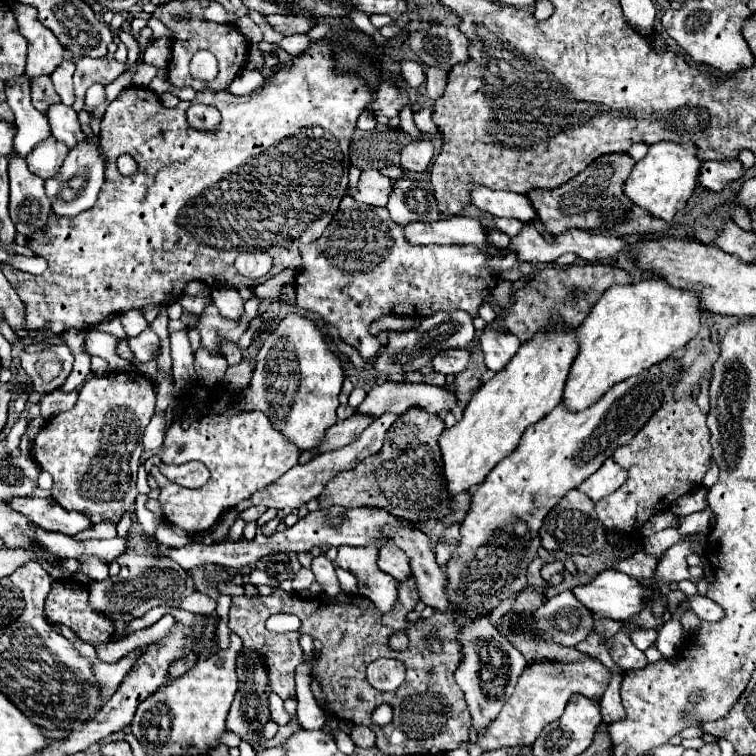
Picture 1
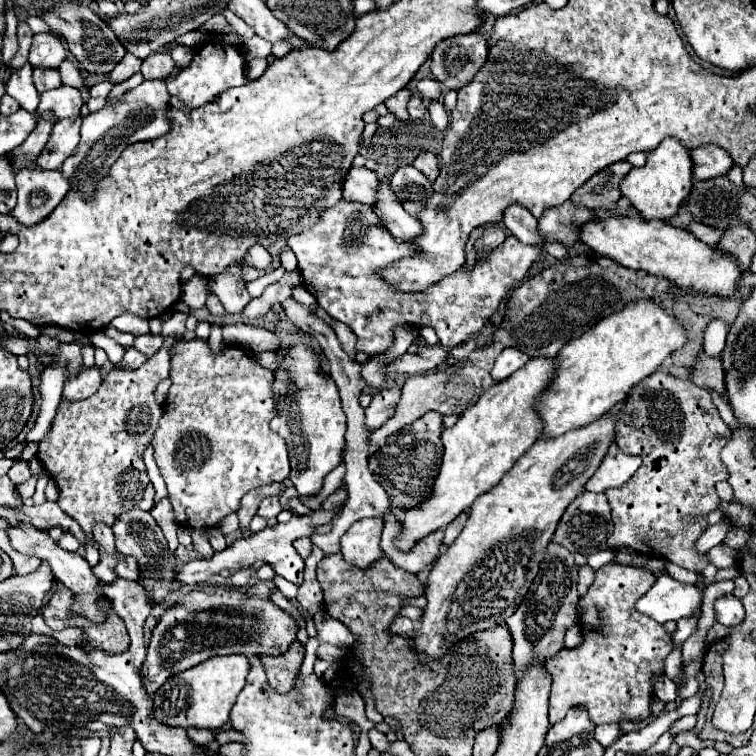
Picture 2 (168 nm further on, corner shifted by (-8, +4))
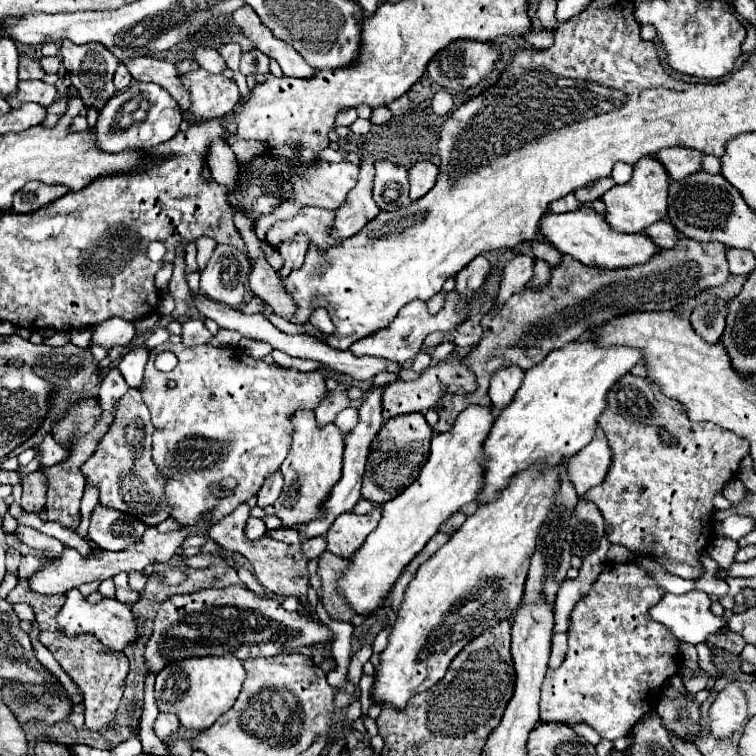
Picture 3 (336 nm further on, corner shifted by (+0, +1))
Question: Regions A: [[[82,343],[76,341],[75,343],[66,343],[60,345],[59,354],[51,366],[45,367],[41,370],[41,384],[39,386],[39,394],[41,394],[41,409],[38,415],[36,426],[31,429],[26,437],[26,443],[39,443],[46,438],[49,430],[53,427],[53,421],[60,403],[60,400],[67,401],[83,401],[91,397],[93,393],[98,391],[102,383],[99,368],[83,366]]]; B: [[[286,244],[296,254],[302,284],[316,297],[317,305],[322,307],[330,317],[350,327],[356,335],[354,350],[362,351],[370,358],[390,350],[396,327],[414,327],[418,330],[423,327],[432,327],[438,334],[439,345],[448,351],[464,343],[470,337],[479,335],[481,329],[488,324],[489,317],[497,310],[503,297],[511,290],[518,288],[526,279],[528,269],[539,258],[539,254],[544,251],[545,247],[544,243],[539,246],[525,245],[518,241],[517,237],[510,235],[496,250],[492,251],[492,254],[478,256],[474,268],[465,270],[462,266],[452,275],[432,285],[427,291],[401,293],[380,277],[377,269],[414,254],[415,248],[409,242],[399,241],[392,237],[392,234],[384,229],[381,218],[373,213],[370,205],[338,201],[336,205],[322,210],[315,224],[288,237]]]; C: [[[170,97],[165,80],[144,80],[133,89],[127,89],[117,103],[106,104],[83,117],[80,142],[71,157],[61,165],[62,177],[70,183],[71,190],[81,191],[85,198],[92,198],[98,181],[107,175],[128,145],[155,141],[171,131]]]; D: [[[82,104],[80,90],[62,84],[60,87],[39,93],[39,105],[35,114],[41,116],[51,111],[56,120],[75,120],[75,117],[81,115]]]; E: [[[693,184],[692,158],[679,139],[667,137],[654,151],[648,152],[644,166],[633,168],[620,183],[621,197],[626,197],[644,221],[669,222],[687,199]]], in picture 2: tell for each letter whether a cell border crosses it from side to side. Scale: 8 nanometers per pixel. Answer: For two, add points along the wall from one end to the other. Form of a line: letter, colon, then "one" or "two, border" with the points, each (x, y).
A: two, border (82, 365), (81, 369), (75, 375), (72, 374), (63, 385), (62, 398)
B: one
C: one
D: one
E: one

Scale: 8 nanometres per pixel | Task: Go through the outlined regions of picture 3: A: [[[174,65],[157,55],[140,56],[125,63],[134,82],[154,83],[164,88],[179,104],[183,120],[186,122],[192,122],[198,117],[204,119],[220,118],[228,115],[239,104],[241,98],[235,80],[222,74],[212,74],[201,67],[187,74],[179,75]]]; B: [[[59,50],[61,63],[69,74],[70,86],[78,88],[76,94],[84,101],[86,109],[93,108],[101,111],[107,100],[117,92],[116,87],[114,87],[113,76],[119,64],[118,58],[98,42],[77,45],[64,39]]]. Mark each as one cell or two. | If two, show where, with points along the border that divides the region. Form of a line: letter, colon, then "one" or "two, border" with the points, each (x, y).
A: two, border (179, 75), (179, 82), (188, 93), (190, 102), (187, 109), (181, 110)
B: one

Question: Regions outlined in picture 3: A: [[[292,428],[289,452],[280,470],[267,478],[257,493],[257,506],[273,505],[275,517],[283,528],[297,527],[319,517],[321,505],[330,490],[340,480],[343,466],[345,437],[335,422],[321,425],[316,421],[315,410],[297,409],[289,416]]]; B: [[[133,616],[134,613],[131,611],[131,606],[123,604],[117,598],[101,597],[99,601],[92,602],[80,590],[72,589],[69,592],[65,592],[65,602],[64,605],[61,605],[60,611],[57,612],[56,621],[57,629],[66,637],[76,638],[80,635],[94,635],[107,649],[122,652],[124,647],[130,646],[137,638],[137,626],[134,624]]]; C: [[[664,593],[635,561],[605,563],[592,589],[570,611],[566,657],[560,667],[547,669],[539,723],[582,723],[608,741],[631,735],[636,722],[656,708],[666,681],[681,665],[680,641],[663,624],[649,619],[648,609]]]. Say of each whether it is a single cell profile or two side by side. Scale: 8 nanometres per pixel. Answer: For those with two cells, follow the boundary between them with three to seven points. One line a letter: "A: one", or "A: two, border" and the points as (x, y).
A: two, border (279, 470), (282, 477), (282, 489), (273, 504)
B: one
C: one

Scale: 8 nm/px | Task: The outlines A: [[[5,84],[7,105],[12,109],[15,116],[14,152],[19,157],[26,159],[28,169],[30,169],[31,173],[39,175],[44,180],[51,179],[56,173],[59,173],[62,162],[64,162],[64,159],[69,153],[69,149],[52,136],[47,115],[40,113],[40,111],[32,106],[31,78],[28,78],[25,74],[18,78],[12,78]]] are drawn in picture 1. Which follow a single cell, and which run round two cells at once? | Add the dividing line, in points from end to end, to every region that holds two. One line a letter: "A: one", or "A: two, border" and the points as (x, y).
A: two, border (51, 136), (42, 140), (25, 158)

